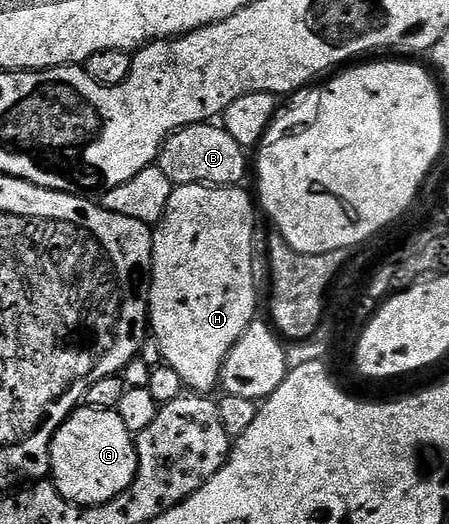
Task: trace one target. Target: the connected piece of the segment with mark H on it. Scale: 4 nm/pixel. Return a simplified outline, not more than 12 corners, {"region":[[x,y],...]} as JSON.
{"region":[[174,186],[149,326],[193,393],[258,318],[255,199]]}

